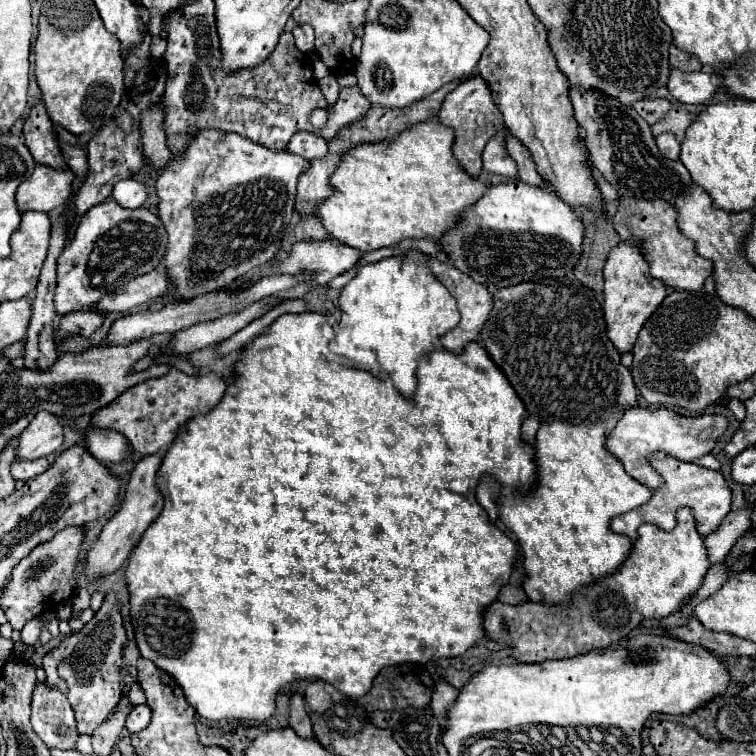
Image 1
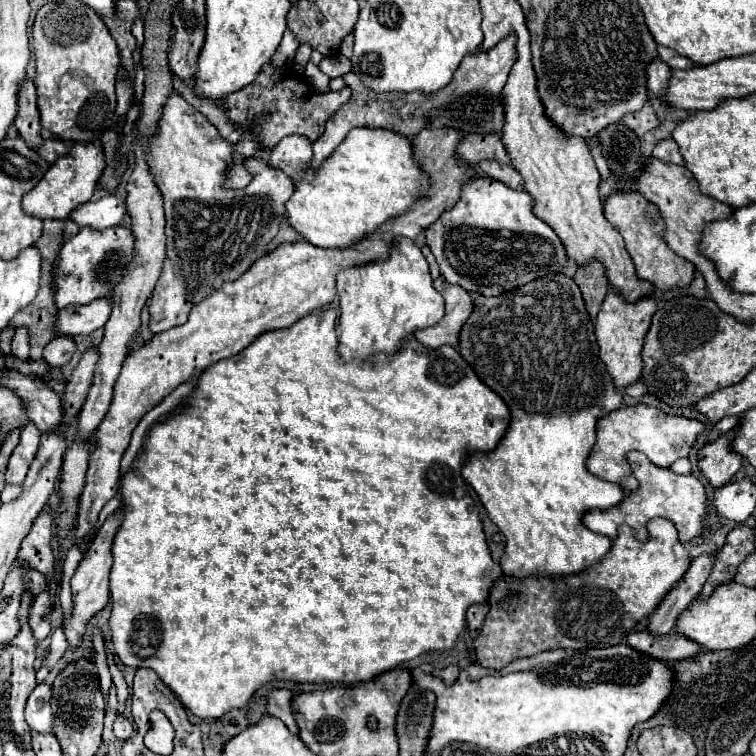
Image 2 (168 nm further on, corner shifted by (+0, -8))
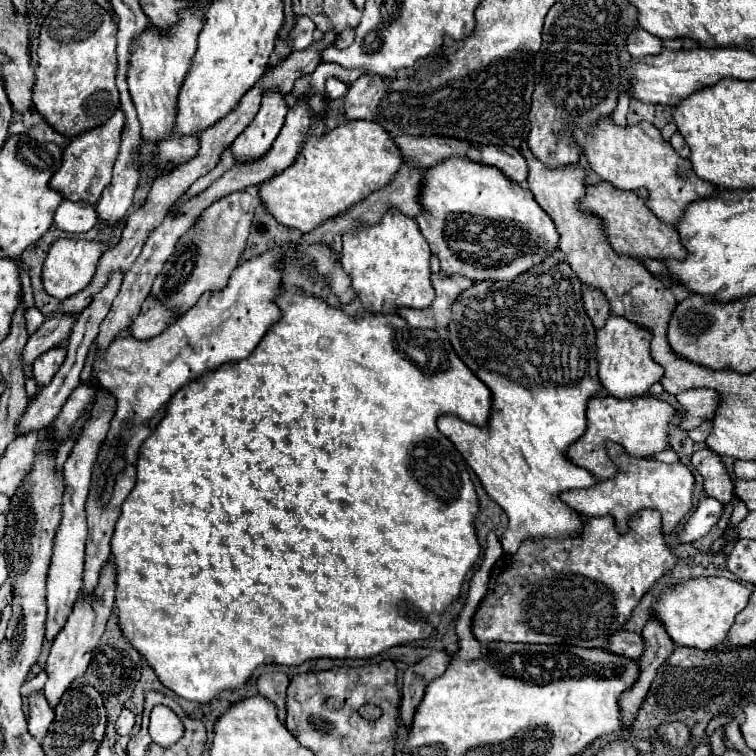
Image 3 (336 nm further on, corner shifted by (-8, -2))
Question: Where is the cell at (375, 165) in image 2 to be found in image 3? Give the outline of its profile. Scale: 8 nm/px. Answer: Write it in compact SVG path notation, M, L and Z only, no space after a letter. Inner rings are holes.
M350 120L330 132L312 134L288 170L260 184L260 200L280 224L308 234L324 220L388 186L400 166L400 150L380 124Z

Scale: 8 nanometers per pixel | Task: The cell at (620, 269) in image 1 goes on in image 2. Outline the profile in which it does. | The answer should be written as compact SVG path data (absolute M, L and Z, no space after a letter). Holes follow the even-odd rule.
M620 292L606 294L606 300L604 300L598 320L596 320L596 340L600 346L600 358L606 364L608 372L614 378L614 384L618 388L624 388L626 384L640 378L640 372L642 372L640 352L642 352L644 336L650 328L654 312L656 312L654 296L644 296L636 302L628 302L628 300L624 300L624 296L620 296Z

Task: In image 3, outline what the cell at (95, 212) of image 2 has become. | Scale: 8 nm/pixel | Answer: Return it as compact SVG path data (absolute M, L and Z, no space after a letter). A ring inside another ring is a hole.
M62 200L62 204L56 208L56 214L54 214L54 226L70 234L88 232L96 224L98 224L96 208L86 202Z

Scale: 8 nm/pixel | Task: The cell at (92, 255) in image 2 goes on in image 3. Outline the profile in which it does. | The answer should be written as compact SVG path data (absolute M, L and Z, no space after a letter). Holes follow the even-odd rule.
M62 238L58 240L46 260L44 260L44 268L42 268L42 284L44 290L54 296L56 300L66 300L68 296L84 290L84 286L88 286L88 282L92 280L94 272L96 272L96 262L98 258L104 254L106 244L98 242L98 240L70 240L70 238Z

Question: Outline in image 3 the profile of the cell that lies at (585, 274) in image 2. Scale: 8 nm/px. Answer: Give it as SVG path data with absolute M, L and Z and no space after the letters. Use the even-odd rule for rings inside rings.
M584 286L582 288L582 298L584 298L584 308L586 308L588 318L592 320L596 330L600 330L610 316L610 306L608 306L604 294L600 290L592 290L592 288Z

